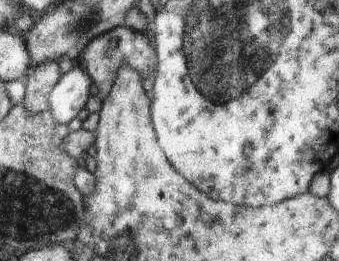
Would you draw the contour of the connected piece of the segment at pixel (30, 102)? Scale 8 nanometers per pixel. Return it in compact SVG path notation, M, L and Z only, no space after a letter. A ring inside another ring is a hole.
M57 62L42 63L33 67L24 81L25 95L20 105L34 114L49 110L48 95L60 77Z

